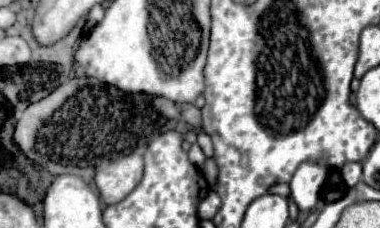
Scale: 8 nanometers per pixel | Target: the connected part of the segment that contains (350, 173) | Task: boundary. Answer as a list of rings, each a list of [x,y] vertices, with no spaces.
[[[346,163],[342,169],[342,177],[348,187],[354,187],[362,177],[362,163]]]

